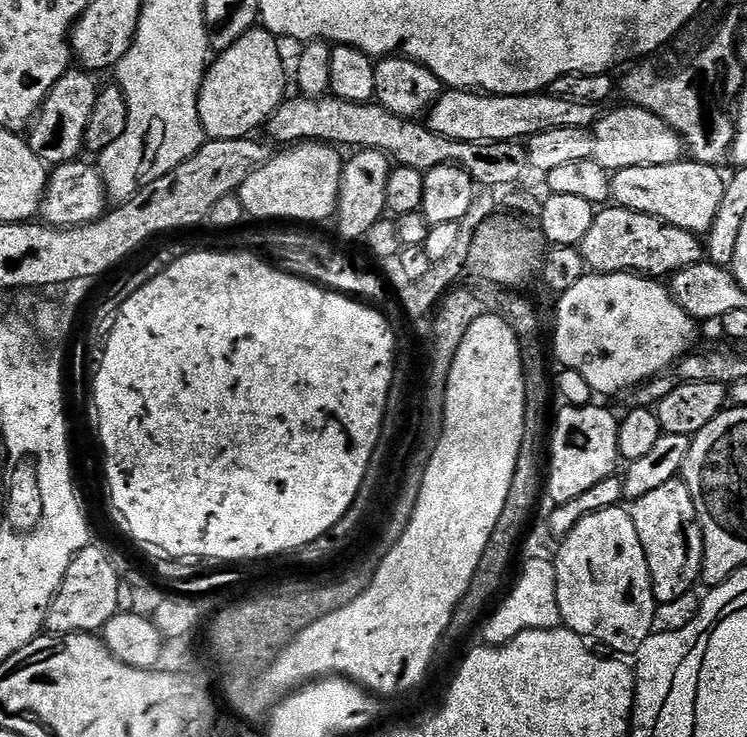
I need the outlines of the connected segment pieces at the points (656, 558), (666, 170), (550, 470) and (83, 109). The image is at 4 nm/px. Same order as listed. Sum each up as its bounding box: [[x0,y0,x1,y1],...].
[[630,478,704,605],[611,158,726,234],[546,403,621,505],[26,70,98,166]]

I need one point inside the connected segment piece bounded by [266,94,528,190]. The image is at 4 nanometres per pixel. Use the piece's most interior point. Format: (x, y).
(331, 120)

